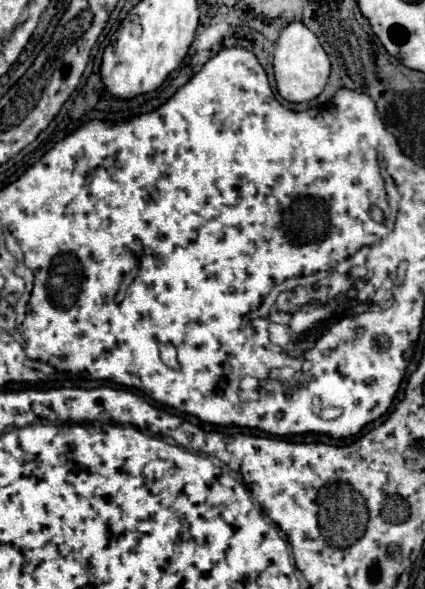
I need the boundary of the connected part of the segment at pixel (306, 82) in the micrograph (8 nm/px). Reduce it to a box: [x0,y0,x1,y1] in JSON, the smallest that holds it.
[272,23,330,103]

